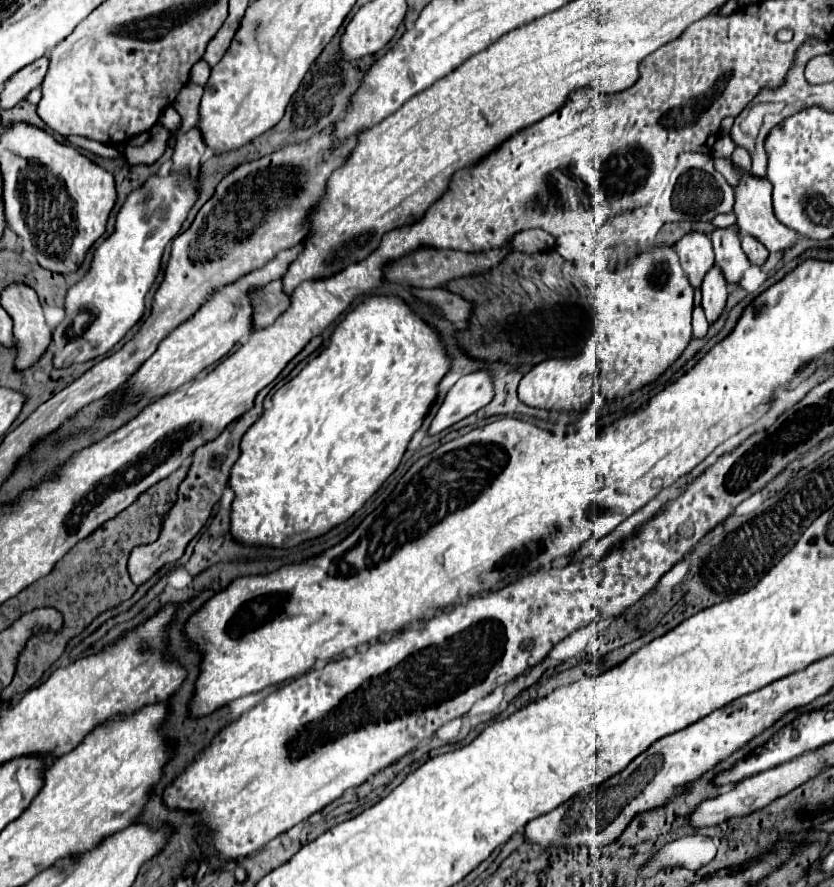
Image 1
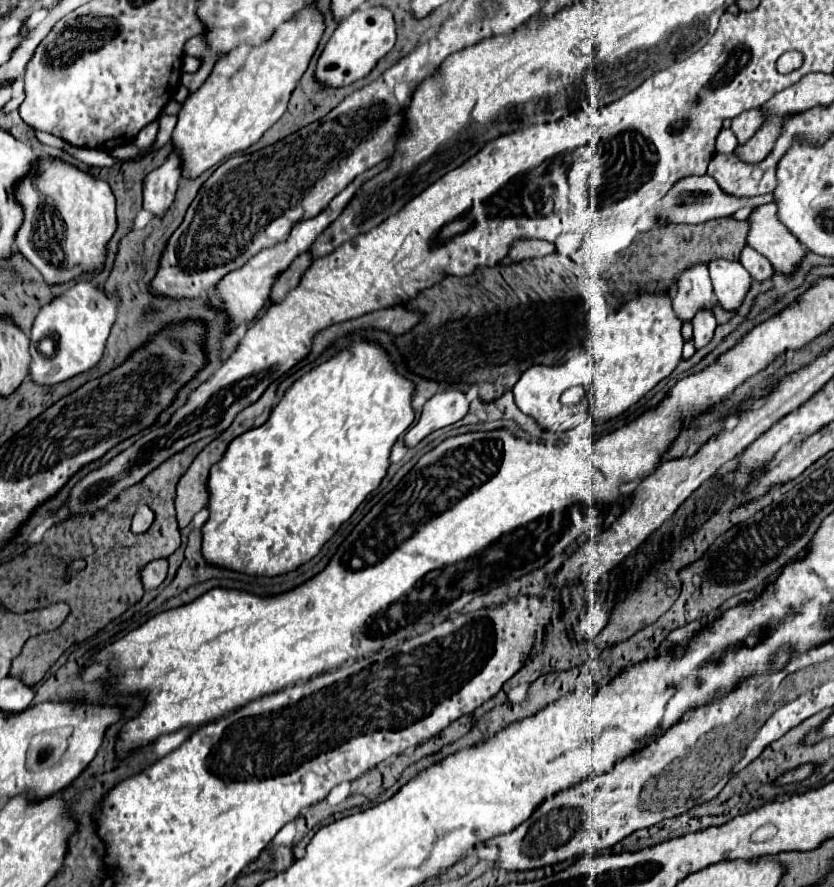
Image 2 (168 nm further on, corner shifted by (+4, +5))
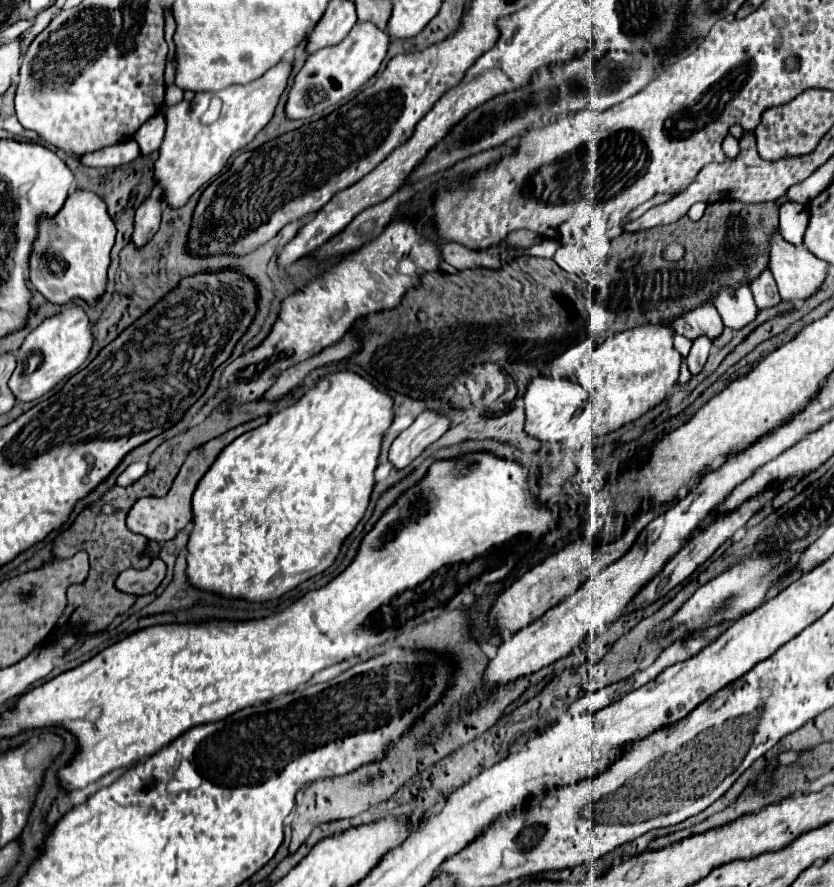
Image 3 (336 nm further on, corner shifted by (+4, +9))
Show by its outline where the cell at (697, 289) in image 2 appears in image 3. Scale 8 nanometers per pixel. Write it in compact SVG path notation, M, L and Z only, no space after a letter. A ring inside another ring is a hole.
M711 300L709 304L701 304L701 308L695 308L693 312L685 312L685 316L677 316L671 326L677 334L687 336L689 340L695 340L701 334L707 334L713 340L723 330L721 316Z

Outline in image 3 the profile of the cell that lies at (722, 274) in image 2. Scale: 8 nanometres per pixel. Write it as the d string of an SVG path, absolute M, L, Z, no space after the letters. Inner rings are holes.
M739 284L735 290L725 288L725 292L717 292L717 300L713 302L723 318L723 324L733 330L747 326L757 314L757 306L749 292L749 284Z

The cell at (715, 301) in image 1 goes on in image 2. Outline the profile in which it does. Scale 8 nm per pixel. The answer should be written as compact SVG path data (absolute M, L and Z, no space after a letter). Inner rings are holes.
M697 312L693 318L693 340L695 340L695 350L703 348L711 338L717 328L715 316L711 312Z

